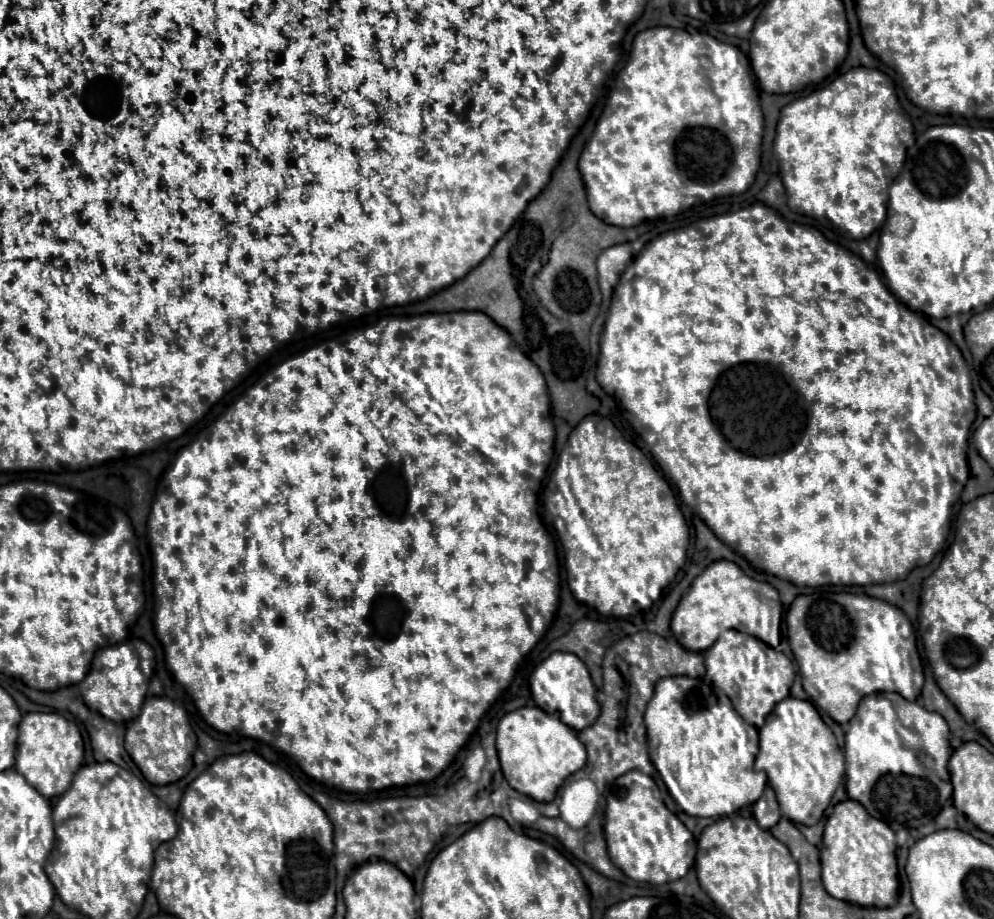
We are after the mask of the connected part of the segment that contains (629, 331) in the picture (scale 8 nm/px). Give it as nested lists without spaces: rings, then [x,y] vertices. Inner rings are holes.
[[[764,204],[701,219],[686,228],[662,234],[644,246],[614,290],[600,340],[596,380],[614,396],[634,430],[648,444],[666,478],[678,488],[680,500],[756,570],[764,570],[796,586],[864,586],[906,578],[914,566],[928,564],[928,556],[934,556],[944,546],[953,504],[970,477],[966,448],[977,412],[967,365],[956,344],[932,326],[926,316],[898,302],[882,284],[878,272],[860,256],[828,242],[816,228],[786,222],[776,210]]]

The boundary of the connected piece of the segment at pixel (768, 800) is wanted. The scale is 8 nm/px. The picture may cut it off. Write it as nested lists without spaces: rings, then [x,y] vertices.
[[[770,786],[764,790],[764,796],[760,796],[760,800],[756,800],[756,804],[754,804],[754,818],[766,830],[772,828],[780,820],[780,808],[778,808],[774,790]]]

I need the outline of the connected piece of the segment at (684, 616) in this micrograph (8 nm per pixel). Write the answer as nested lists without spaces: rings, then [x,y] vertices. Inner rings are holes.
[[[718,560],[706,566],[704,572],[694,578],[690,590],[682,596],[672,616],[672,634],[692,652],[710,648],[716,642],[716,636],[730,628],[748,632],[774,648],[780,642],[781,620],[782,604],[776,588],[772,588],[768,582],[748,578],[734,562]],[[766,614],[772,614],[770,621],[766,621]]]

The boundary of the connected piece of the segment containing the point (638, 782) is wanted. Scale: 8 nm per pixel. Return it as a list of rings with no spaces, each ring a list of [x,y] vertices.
[[[639,770],[618,778],[608,792],[604,836],[610,860],[632,880],[664,884],[682,878],[696,856],[696,840],[690,830],[666,808],[654,780]]]

